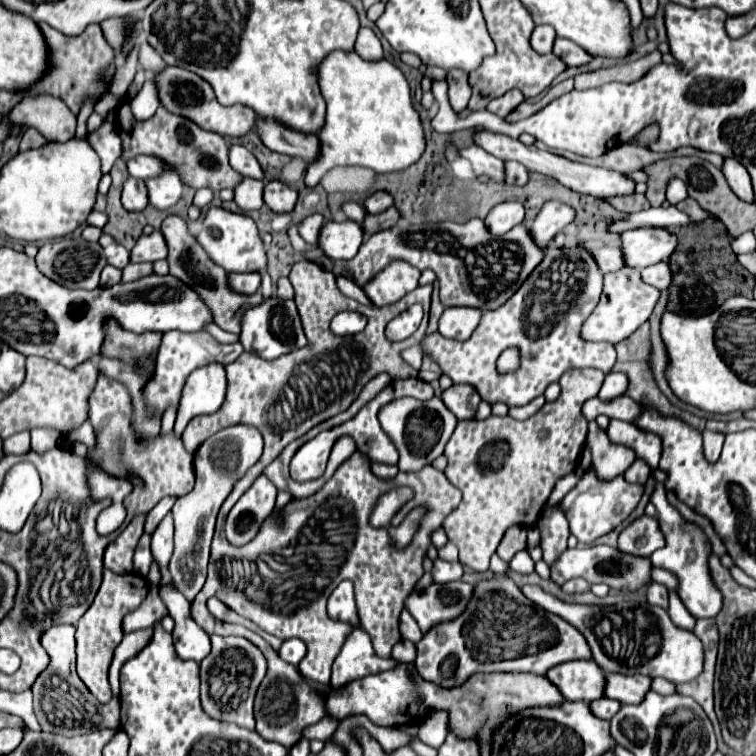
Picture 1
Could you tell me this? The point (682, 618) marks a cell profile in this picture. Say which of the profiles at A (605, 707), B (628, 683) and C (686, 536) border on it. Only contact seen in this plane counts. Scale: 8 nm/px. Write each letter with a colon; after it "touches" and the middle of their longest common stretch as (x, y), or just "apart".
A: apart
B: apart
C: touches (685, 606)

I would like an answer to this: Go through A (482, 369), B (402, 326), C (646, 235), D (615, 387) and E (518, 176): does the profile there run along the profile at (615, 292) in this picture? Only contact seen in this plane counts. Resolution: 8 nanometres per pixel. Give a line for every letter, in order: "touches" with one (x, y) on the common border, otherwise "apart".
A: touches (591, 314)
B: apart
C: touches (633, 266)
D: apart
E: apart

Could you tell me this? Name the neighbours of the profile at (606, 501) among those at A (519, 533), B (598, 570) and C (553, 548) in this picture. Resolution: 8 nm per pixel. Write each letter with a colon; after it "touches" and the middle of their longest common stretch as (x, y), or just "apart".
A: apart
B: touches (586, 544)
C: touches (566, 517)

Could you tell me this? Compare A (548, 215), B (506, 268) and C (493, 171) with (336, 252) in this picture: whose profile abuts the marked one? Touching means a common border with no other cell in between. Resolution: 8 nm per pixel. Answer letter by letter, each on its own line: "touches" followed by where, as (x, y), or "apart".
A: apart
B: touches (356, 254)
C: apart

